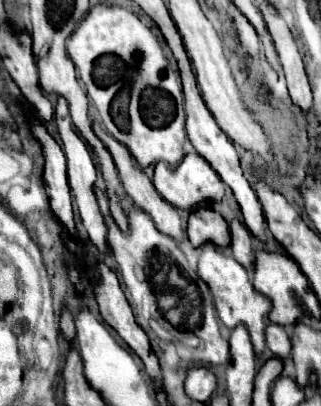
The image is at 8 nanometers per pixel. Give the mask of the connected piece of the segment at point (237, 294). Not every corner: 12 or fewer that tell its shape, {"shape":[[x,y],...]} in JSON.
{"shape":[[214,244],[198,276],[226,328],[244,324],[256,358],[266,350],[270,300]]}

